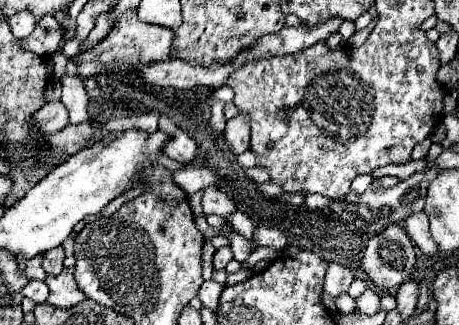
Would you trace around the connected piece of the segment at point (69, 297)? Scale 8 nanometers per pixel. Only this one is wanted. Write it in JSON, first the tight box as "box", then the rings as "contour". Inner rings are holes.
{"box":[45,269,87,309],"contour":[[[63,269],[59,277],[47,277],[45,283],[49,285],[49,291],[51,291],[47,303],[53,307],[69,309],[87,299],[73,279],[73,269]]]}

